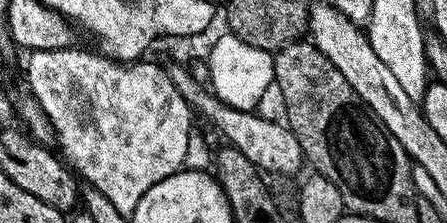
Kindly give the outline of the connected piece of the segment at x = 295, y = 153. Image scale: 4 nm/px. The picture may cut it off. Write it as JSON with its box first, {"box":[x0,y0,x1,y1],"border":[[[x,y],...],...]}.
{"box":[165,64,305,176],"border":[[[167,64],[165,69],[169,80],[172,80],[177,92],[181,93],[184,102],[189,103],[198,115],[200,113],[207,118],[226,137],[224,139],[228,145],[237,148],[250,163],[266,173],[291,176],[298,172],[305,159],[300,142],[289,126],[263,119],[254,111],[233,109],[231,106],[225,105],[210,89],[201,86],[203,84],[189,68],[186,69],[179,64]]]}

